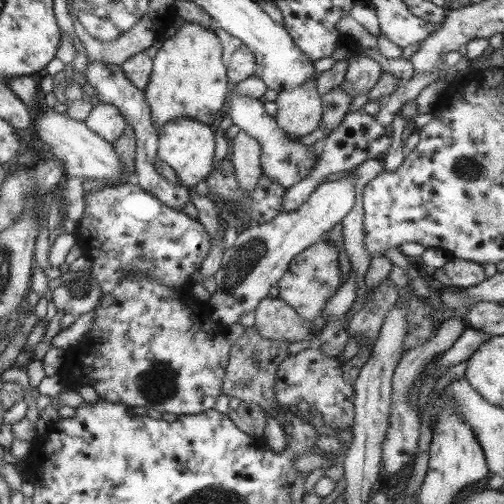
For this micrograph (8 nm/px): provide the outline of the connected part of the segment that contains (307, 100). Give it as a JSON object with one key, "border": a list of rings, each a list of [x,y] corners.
{"border":[[[315,77],[299,87],[279,92],[274,102],[277,105],[275,122],[287,134],[299,138],[320,126],[322,105]]]}

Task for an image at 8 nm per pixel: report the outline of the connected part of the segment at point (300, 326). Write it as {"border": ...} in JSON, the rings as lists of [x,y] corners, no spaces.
{"border":[[[267,295],[255,308],[253,327],[257,329],[256,333],[260,337],[293,343],[303,340],[311,332],[310,323],[311,322],[305,322],[300,318],[287,303],[282,302],[277,296],[270,297]]]}

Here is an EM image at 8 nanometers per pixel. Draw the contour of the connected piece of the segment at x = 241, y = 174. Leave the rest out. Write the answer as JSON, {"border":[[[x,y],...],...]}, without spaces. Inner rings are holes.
{"border":[[[240,130],[229,140],[229,148],[231,149],[231,165],[233,165],[236,186],[244,194],[250,194],[254,186],[257,186],[259,176],[262,174],[258,144]]]}

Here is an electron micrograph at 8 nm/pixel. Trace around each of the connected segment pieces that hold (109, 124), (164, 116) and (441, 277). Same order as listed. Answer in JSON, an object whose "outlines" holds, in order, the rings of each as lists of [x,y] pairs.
{"outlines":[[[[102,103],[97,104],[89,111],[84,123],[89,130],[109,144],[115,142],[126,127],[126,122],[120,112],[115,107]]],[[[184,22],[179,28],[172,30],[168,37],[162,38],[162,46],[153,56],[149,83],[145,87],[144,96],[151,111],[151,118],[158,128],[172,118],[187,117],[206,125],[215,125],[217,111],[224,106],[227,92],[226,69],[222,64],[221,44],[212,30],[195,23]]],[[[449,257],[448,261],[435,269],[432,278],[440,282],[441,287],[459,289],[475,286],[478,282],[485,279],[482,265],[469,262],[460,258]]]]}

